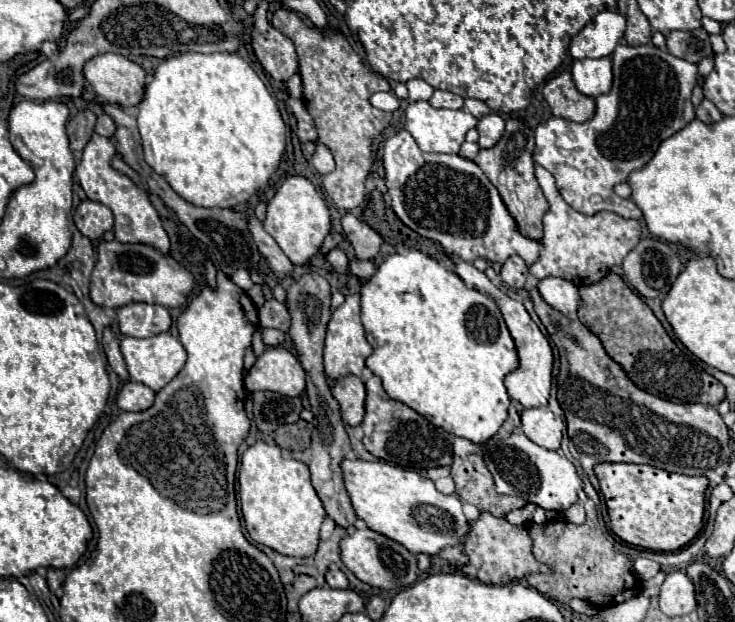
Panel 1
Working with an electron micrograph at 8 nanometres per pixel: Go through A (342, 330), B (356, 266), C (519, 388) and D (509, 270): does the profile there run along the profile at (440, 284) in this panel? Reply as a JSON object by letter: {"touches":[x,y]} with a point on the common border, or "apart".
{"A":{"touches":[364,329]},"B":{"touches":[371,276]},"C":{"touches":[503,321]},"D":"apart"}

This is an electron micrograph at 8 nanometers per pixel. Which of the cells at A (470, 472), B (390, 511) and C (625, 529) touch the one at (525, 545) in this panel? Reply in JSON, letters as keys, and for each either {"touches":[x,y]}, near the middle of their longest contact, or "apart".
{"A":{"touches":[489,513]},"B":{"touches":[467,534]},"C":"apart"}

